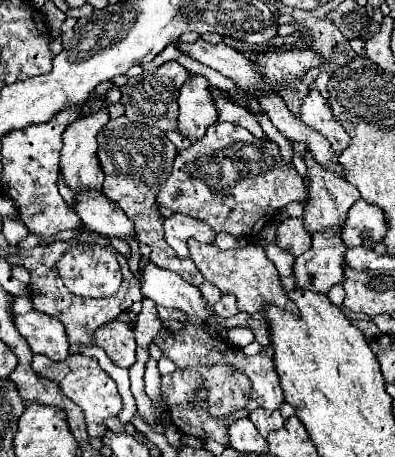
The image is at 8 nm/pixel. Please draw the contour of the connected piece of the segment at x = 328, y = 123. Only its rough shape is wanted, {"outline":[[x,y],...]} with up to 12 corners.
{"outline":[[314,83],[300,105],[300,117],[330,139],[336,155],[350,143],[328,101]]}

